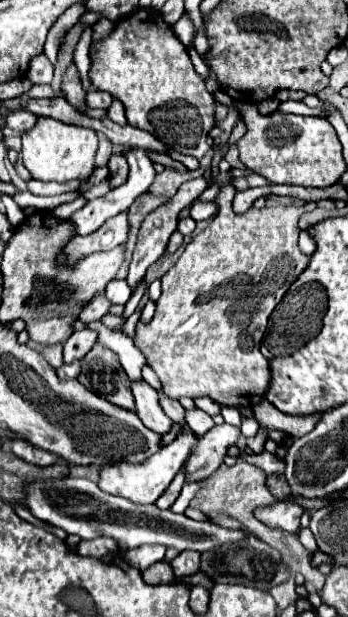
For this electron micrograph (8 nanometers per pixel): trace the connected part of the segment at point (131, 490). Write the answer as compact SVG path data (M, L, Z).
M183 432L171 444L167 444L159 454L155 454L155 458L145 462L143 466L133 466L133 464L125 464L125 462L105 464L101 468L99 486L101 486L101 490L105 490L109 494L115 494L115 496L123 496L123 498L129 498L129 500L141 502L141 504L153 504L165 492L165 488L171 484L175 474L181 470L183 462L187 460L187 456L193 448L193 442L195 442L193 434Z

